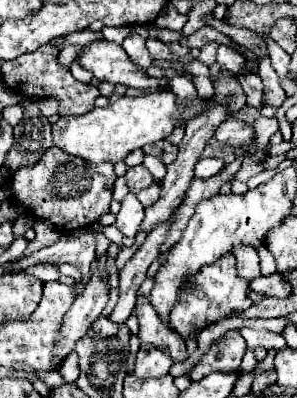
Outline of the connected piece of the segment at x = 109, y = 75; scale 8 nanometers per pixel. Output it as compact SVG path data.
M108 40L92 42L84 46L84 50L78 54L80 64L94 74L98 80L108 80L114 84L124 84L132 88L162 88L168 90L168 80L156 80L146 74L146 70L138 68L128 54Z

